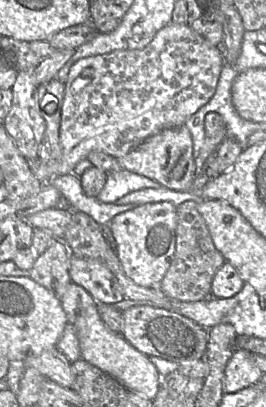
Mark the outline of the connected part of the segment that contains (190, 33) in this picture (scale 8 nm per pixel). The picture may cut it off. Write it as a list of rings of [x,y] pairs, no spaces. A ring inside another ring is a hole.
[[[170,23],[159,30],[150,43],[142,50],[117,50],[108,54],[83,58],[77,61],[70,69],[68,79],[65,83],[64,101],[61,109],[60,144],[62,147],[62,158],[57,164],[41,164],[40,159],[30,162],[32,172],[42,181],[51,181],[52,178],[70,174],[75,166],[92,151],[100,151],[118,159],[140,145],[148,137],[159,133],[164,129],[175,128],[183,125],[189,117],[194,115],[214,95],[219,75],[223,66],[221,47],[211,45],[202,36],[193,31],[188,25]]]

